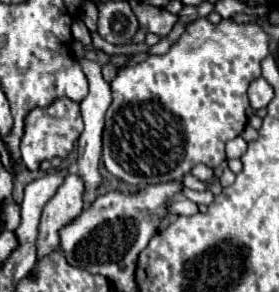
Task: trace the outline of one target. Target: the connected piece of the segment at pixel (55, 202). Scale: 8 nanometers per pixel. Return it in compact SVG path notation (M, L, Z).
M74 172L64 180L42 212L40 232L36 240L38 260L60 248L60 230L74 222L82 212L82 180Z

